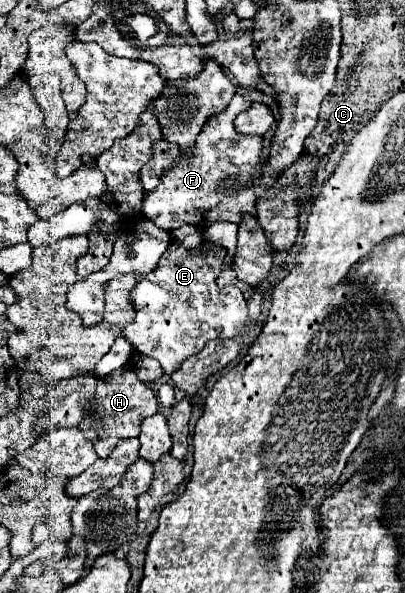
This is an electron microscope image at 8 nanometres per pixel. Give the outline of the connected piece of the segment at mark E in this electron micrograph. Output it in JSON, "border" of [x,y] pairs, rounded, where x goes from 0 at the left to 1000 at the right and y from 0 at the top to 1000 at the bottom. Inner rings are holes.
{"border":[[[422,410],[412,427],[402,427],[402,433],[393,437],[393,447],[373,460],[353,460],[338,467],[338,481],[323,491],[333,538],[323,548],[309,551],[309,568],[343,595],[383,602],[412,632],[422,632],[437,622],[437,616],[447,616],[462,602],[486,599],[511,575],[585,568],[615,541],[610,508],[600,494],[580,481],[536,481],[536,464],[546,460],[556,430],[560,420],[531,410],[496,410],[481,420],[457,420],[442,410]]]}

